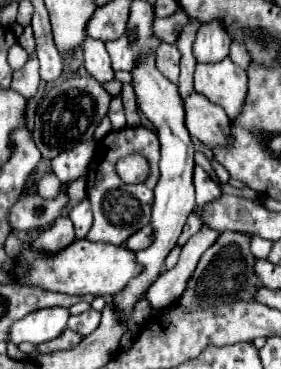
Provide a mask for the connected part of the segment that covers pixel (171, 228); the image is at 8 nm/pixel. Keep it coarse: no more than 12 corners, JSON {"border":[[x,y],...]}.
{"border":[[152,53],[130,73],[162,145],[154,241],[110,305],[120,323],[158,279],[196,207],[194,145],[178,87]]}

